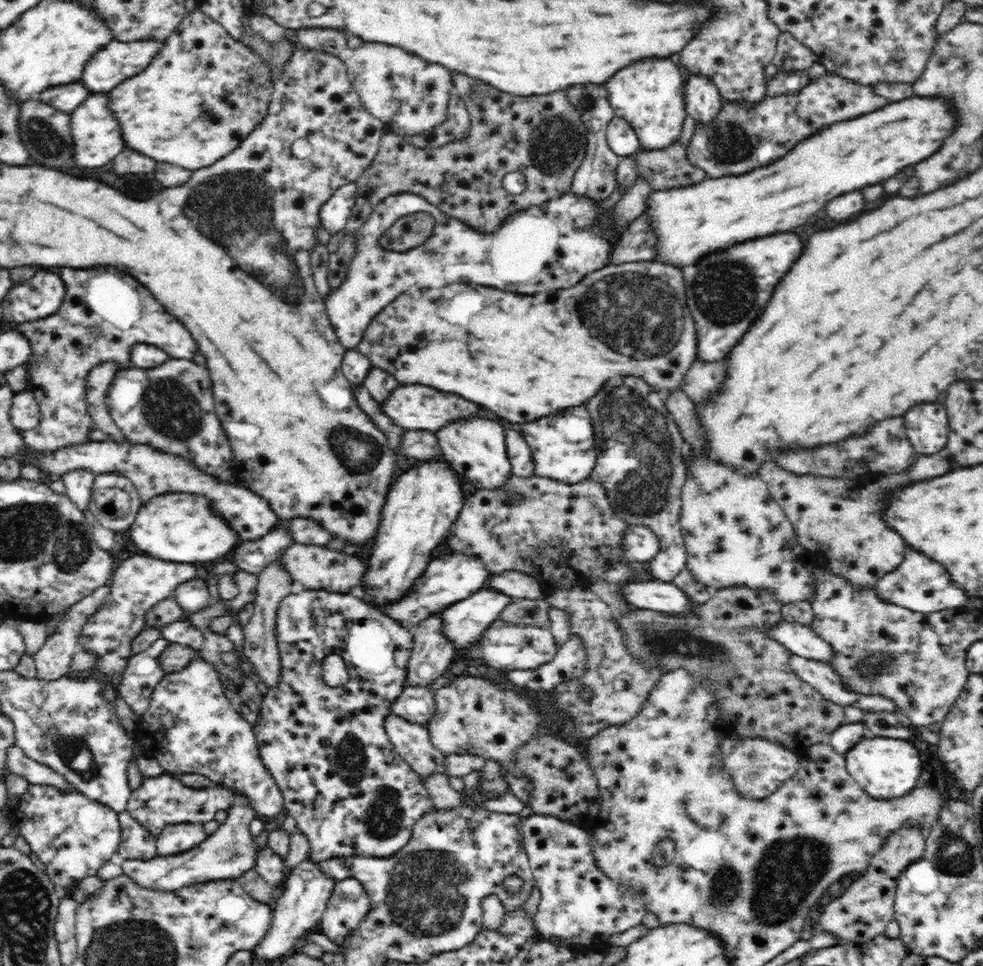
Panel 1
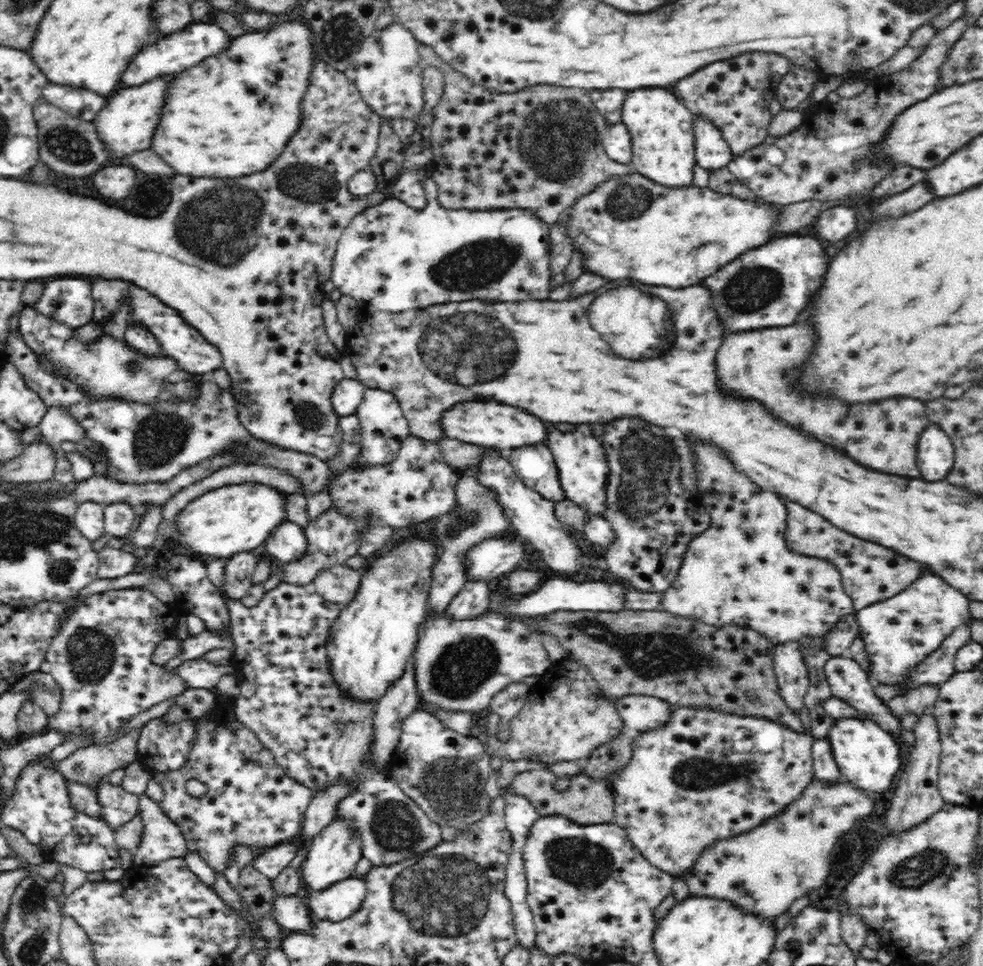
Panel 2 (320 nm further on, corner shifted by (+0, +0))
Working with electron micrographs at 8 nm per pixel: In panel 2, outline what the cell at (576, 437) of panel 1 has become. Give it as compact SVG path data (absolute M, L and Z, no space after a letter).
M588 424L576 426L574 434L562 434L562 432L556 432L556 430L550 432L548 434L548 448L554 454L565 498L587 510L591 517L603 517L607 507L606 491L610 467L602 444L592 436Z

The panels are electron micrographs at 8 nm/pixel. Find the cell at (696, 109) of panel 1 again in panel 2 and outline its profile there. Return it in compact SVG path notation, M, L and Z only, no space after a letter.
M694 118L693 134L695 142L695 160L700 168L710 174L727 168L733 158L733 152L722 137L720 129L708 118Z

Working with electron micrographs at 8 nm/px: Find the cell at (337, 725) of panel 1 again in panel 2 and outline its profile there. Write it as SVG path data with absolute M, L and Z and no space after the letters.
M282 582L277 587L266 591L266 594L256 606L248 608L244 606L241 601L234 600L228 596L224 596L224 605L226 605L226 609L228 609L228 617L230 617L231 620L231 635L233 636L235 644L232 664L240 679L241 688L240 694L234 698L234 719L241 721L247 726L247 728L255 734L260 744L264 746L264 749L272 752L274 761L283 768L284 773L287 774L288 777L292 777L293 780L307 786L307 788L316 789L316 792L318 792L320 789L324 789L326 786L331 785L332 782L339 781L340 778L347 778L347 780L356 782L356 790L352 790L352 793L348 794L346 798L339 802L339 805L336 806L336 816L334 817L352 818L353 824L355 824L357 832L359 832L361 854L363 854L374 867L394 866L394 864L402 862L402 859L407 859L418 853L425 853L432 847L439 845L443 840L441 838L440 824L430 821L427 814L424 813L424 810L416 805L414 799L411 799L408 795L400 791L400 787L396 785L395 778L392 778L391 774L389 774L389 764L387 766L380 766L380 770L376 770L375 766L367 766L367 762L364 762L364 758L367 758L368 746L371 746L372 718L374 718L376 703L356 701L356 699L344 695L340 687L334 682L334 677L332 677L332 673L330 673L330 662L327 660L327 641L330 637L330 630L336 618L340 616L342 606L338 605L338 603L324 600L324 597L321 597L318 593L309 594L304 589L303 585L292 585L286 582Z

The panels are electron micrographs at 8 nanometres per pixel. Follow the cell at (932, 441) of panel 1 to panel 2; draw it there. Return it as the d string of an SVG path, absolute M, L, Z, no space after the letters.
M930 423L918 439L917 465L922 478L928 478L928 482L946 478L954 461L955 451L951 438L936 424Z

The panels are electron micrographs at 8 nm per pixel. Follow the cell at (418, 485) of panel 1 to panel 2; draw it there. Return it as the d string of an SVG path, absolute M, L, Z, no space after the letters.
M410 538L406 542L400 542L392 552L388 552L386 556L378 558L372 566L368 569L368 572L361 577L361 583L355 597L352 602L349 602L346 606L342 607L340 616L336 618L336 626L332 625L330 630L330 637L327 641L327 654L332 654L332 666L336 666L336 678L340 678L340 682L344 682L344 686L348 686L348 690L356 690L356 694L364 694L364 698L379 698L387 691L389 686L392 686L394 681L397 681L406 670L406 665L411 662L411 657L416 648L417 640L419 639L419 630L421 629L422 622L426 618L426 600L428 600L428 592L430 590L430 580L432 580L432 572L430 568L435 566L436 562L436 546L432 540L428 538Z

